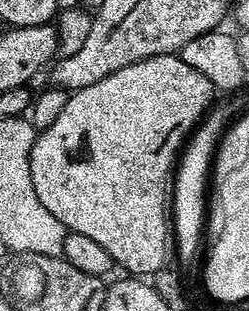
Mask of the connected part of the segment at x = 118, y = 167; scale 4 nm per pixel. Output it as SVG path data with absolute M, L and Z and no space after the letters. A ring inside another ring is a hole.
M154 55L152 59L103 77L103 81L95 85L72 92L69 95L73 103L71 111L75 111L77 119L85 117L85 129L91 129L79 131L77 139L79 149L87 149L89 137L89 165L73 165L77 179L65 175L65 179L33 182L41 204L65 228L97 242L117 267L126 267L124 270L130 276L152 276L167 263L165 250L171 247L167 184L187 136L206 114L211 94L203 73L189 67L189 79L177 75L173 57ZM144 91L149 94L150 108L141 104Z

